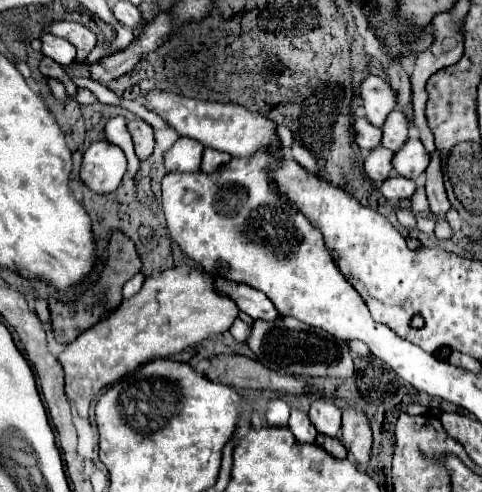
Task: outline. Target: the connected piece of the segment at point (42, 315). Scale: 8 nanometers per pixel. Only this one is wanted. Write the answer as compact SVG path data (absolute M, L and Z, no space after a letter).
M36 298L36 314L38 314L40 322L46 326L46 330L52 330L52 324L50 324L50 310L48 310L46 300Z

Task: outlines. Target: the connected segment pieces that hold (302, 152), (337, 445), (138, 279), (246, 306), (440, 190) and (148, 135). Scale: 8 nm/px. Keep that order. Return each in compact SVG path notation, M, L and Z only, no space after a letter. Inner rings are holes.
M294 142L294 146L290 148L290 156L294 156L306 170L310 170L310 172L320 172L320 166L318 166L318 162L316 162L316 158L306 150L306 148L302 148L298 142Z
M318 434L316 442L318 442L318 446L320 446L320 448L324 448L324 450L326 450L328 454L332 454L334 458L346 458L346 456L348 456L346 448L344 448L344 446L342 446L342 442L340 442L340 440L336 440L336 438L326 438L326 436Z
M142 273L136 274L133 279L130 279L122 288L123 298L130 298L135 295L142 287L145 277Z
M218 280L216 284L218 284L220 292L230 294L236 300L238 308L242 312L246 312L248 316L252 316L254 320L274 320L274 318L280 318L280 314L274 308L274 304L260 290L256 290L252 286L246 286L246 284L224 282L224 280Z
M438 150L432 156L430 166L426 168L426 196L430 210L438 216L444 216L450 208L450 202L446 198L446 188L444 188L444 174L442 174L442 158Z
M134 118L134 120L128 120L128 132L132 136L136 156L140 160L146 160L152 154L152 150L154 150L154 132L152 132L152 126L146 124L140 118Z

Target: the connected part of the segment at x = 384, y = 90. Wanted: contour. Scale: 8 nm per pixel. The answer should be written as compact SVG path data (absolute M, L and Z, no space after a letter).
M368 76L362 82L360 98L368 122L372 122L374 126L382 126L388 114L396 108L396 90L380 76Z

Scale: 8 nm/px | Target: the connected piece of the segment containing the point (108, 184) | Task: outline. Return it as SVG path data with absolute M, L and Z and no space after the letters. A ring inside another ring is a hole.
M94 142L86 152L80 168L80 178L98 194L108 194L118 188L126 172L126 156L112 142Z

